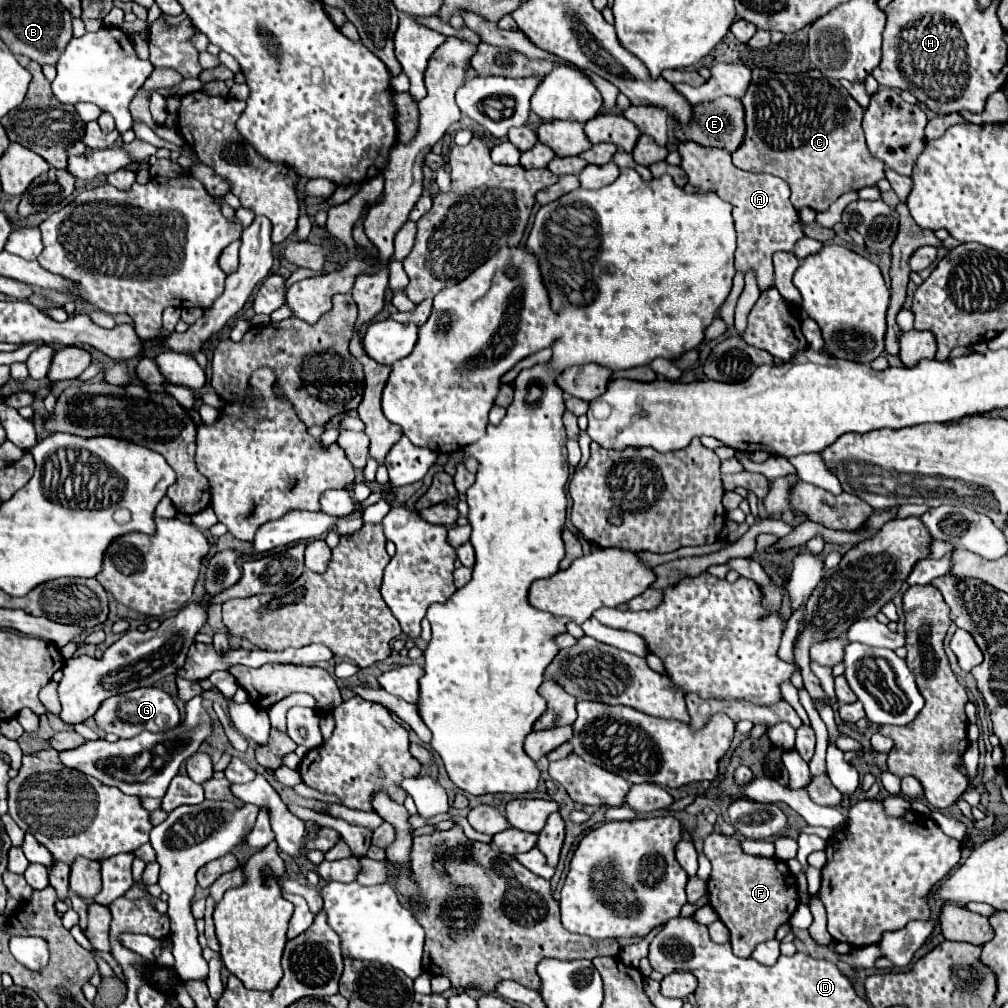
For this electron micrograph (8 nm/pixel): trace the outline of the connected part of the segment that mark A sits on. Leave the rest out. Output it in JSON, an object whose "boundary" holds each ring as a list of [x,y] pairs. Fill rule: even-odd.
{"boundary":[[[680,143],[678,151],[682,155],[682,169],[686,171],[690,183],[700,189],[700,193],[716,191],[724,201],[732,205],[732,217],[738,233],[738,249],[736,249],[736,269],[738,271],[756,271],[756,279],[760,291],[772,285],[772,255],[776,251],[794,249],[796,241],[804,237],[802,221],[798,211],[790,203],[790,187],[780,177],[772,177],[766,173],[746,173],[734,167],[730,155],[726,151],[704,149],[696,143]]]}

